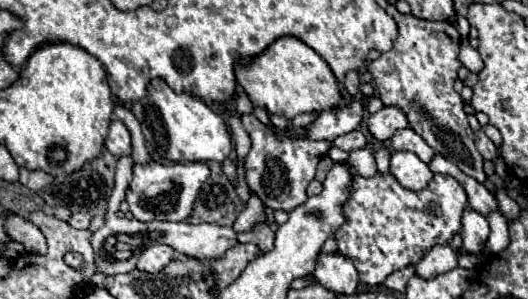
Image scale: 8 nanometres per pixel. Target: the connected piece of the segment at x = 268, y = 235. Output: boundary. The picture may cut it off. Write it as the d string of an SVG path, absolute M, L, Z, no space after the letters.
M258 224L252 230L238 234L236 238L240 242L256 242L256 246L260 246L262 252L266 252L266 248L274 246L274 232L266 224Z

